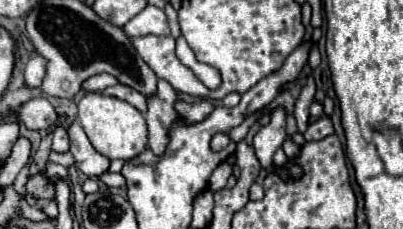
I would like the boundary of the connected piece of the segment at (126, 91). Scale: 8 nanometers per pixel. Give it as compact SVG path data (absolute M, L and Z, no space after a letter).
M117 84L117 86L105 88L105 90L103 90L103 94L107 94L107 96L115 96L115 98L119 98L119 100L125 100L125 102L133 104L141 114L145 114L145 112L147 112L147 98L145 98L141 92L137 92L137 90L129 88L129 86Z

